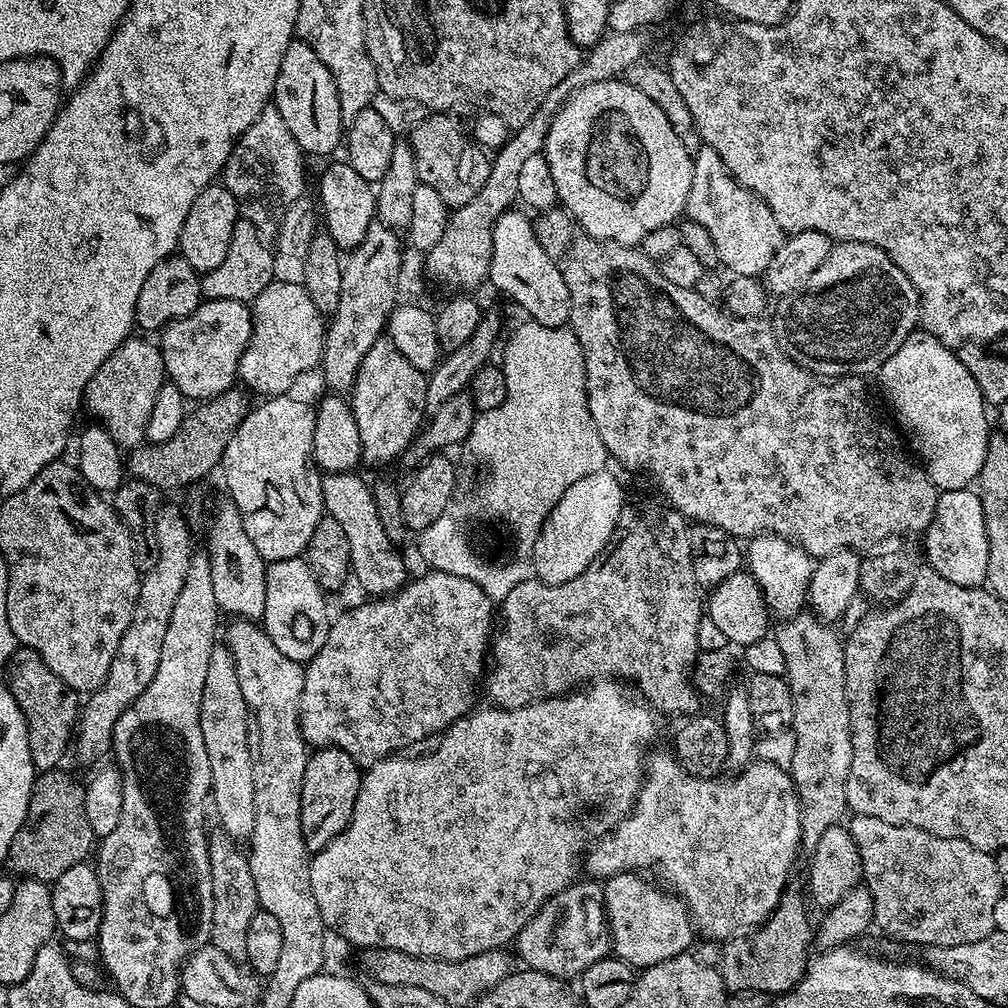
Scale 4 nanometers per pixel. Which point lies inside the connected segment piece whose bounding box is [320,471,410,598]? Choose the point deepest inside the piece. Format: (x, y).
(376, 563)

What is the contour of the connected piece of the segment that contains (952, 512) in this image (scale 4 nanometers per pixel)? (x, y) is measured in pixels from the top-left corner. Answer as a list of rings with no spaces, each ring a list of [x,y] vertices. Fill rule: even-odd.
[[[966,487],[937,495],[934,518],[922,536],[922,552],[930,567],[942,574],[946,582],[954,582],[954,586],[979,588],[987,581],[990,542],[986,538],[986,514],[982,514],[979,491]]]

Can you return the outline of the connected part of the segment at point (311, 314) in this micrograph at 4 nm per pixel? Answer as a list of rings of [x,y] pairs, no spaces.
[[[273,279],[262,294],[258,294],[256,300],[251,301],[252,309],[252,337],[246,346],[246,350],[240,359],[240,371],[238,373],[241,381],[245,380],[256,392],[261,392],[261,397],[271,398],[283,396],[293,391],[296,379],[303,372],[308,372],[312,367],[321,363],[324,354],[324,333],[326,331],[325,317],[310,302],[310,294],[306,294],[303,283],[292,280]]]

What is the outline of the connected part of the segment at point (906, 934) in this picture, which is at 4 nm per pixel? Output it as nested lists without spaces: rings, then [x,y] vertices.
[[[853,815],[851,819],[846,827],[862,858],[863,887],[868,888],[874,898],[875,927],[881,928],[890,939],[920,944],[921,949],[949,948],[982,942],[982,938],[997,931],[996,907],[1000,904],[1002,887],[993,853],[978,850],[965,840],[942,838],[926,830],[882,822],[882,818]]]

